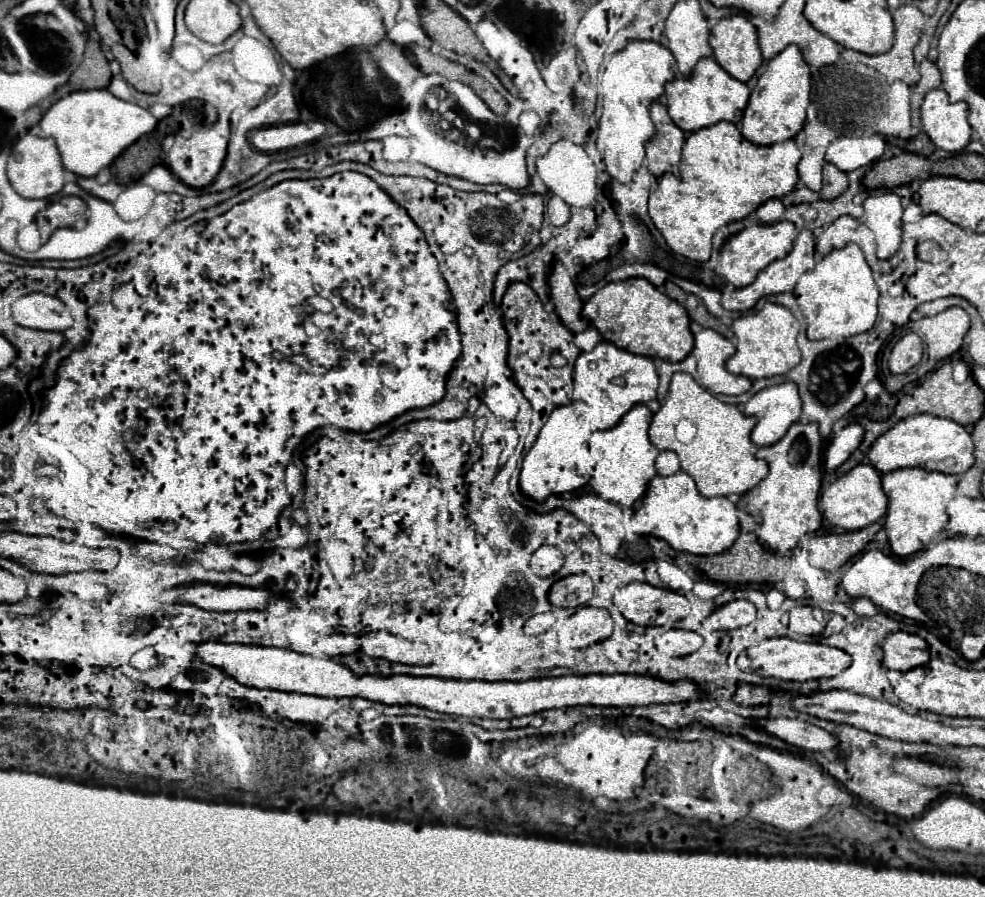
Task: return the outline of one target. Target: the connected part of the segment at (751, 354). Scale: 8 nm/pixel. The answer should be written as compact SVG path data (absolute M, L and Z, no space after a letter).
M768 302L760 312L744 314L736 319L731 329L737 350L736 354L728 360L726 368L732 374L740 374L748 378L770 378L770 376L786 374L790 372L790 368L798 366L800 348L796 338L800 332L800 322L786 306Z

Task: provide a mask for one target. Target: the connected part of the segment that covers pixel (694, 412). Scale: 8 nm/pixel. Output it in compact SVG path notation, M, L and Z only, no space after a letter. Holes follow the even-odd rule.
M678 372L672 376L670 398L652 418L648 436L658 450L672 450L680 456L680 468L696 480L702 496L730 496L752 490L768 474L766 462L758 460L752 452L750 432L754 424L752 416L744 416L734 405L716 400L690 374ZM684 418L698 422L696 436L688 444L676 440L676 422Z

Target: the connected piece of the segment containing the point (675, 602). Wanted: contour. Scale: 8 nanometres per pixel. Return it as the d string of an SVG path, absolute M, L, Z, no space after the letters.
M644 582L622 588L614 596L614 604L624 618L640 626L664 626L668 622L684 620L692 614L690 602L684 594Z

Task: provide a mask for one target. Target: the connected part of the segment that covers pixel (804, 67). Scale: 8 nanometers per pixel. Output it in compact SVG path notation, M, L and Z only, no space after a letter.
M786 46L778 56L774 56L766 70L758 76L756 88L752 90L750 104L744 110L742 134L754 144L774 144L796 136L806 120L806 108L810 104L810 72L808 64L800 56L798 46Z

